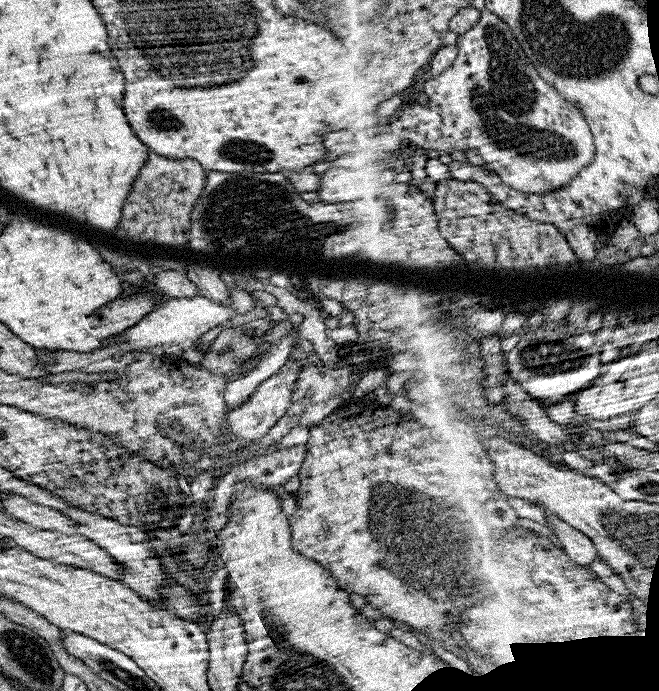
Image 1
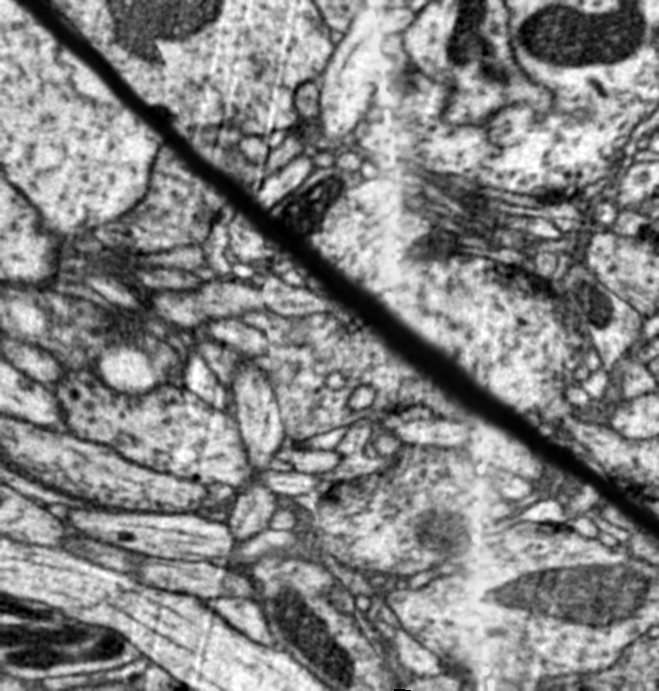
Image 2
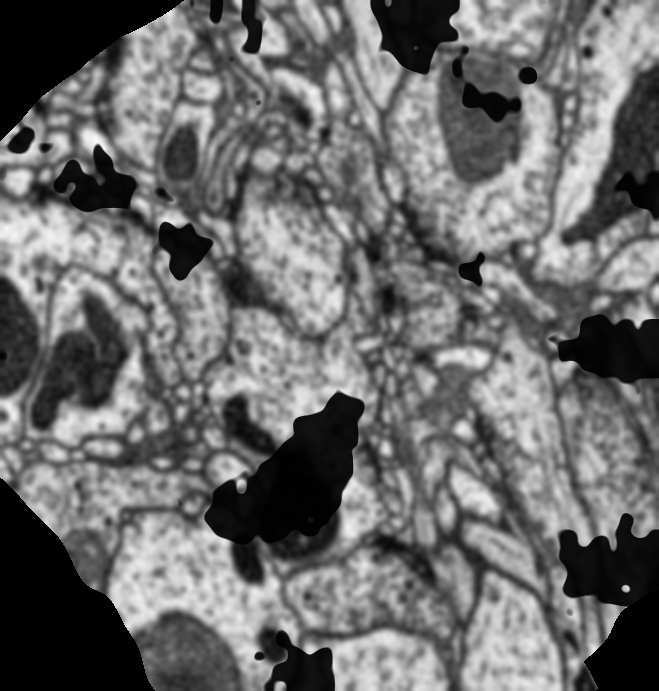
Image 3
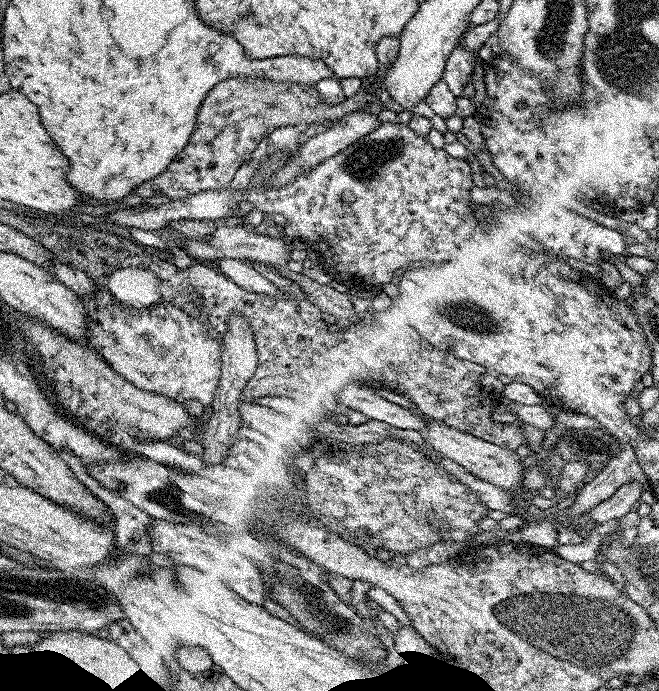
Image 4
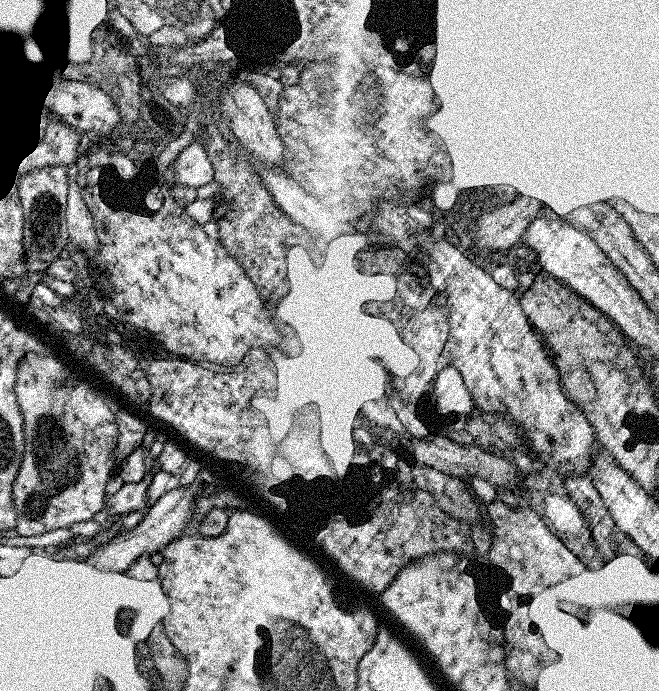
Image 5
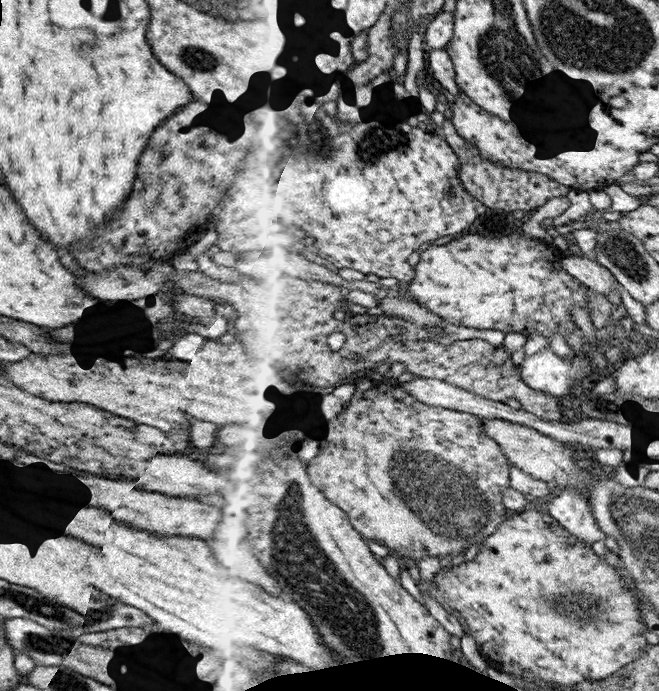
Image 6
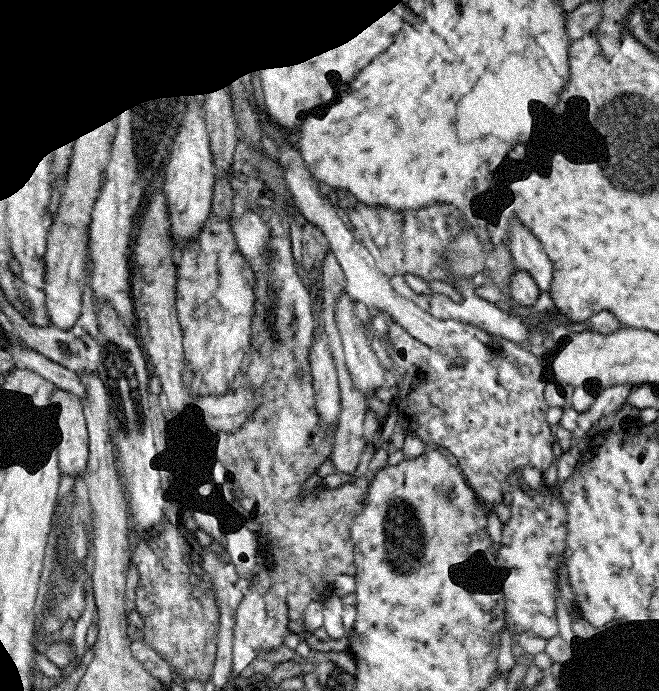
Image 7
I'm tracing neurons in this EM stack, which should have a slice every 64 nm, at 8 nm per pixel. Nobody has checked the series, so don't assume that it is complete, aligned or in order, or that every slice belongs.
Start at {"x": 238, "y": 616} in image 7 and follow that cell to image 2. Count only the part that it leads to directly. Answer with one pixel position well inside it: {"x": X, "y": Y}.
{"x": 510, "y": 449}

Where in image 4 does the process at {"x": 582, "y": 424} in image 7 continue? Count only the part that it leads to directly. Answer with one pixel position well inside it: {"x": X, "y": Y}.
{"x": 458, "y": 67}

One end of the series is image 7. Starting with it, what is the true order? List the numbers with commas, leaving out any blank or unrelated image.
7, 4, 2, 5, 6, 3, 1

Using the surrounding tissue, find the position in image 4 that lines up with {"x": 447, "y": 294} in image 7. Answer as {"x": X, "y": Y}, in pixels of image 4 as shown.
{"x": 278, "y": 129}

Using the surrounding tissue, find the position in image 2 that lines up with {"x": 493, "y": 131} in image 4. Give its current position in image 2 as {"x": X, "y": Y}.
{"x": 418, "y": 133}

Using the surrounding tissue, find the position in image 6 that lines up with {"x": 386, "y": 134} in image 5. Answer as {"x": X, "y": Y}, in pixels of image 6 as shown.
{"x": 385, "y": 469}

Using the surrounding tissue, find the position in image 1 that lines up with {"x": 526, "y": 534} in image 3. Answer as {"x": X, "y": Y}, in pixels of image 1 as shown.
{"x": 98, "y": 371}

